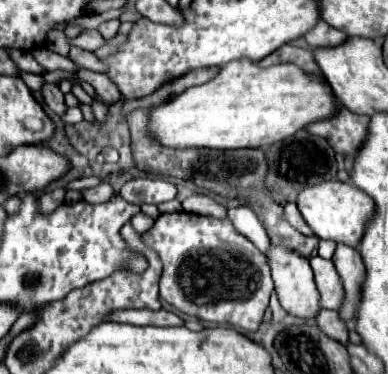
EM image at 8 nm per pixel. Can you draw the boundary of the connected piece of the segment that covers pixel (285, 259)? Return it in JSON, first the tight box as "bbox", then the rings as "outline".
{"bbox":[268,245,320,319],"outline":[[[270,245],[268,265],[272,269],[272,279],[276,283],[278,301],[286,309],[286,313],[294,315],[294,317],[300,317],[300,319],[316,319],[316,315],[320,311],[320,293],[316,289],[312,267],[310,267],[308,259],[300,257],[298,253],[292,253],[290,249]]]}

